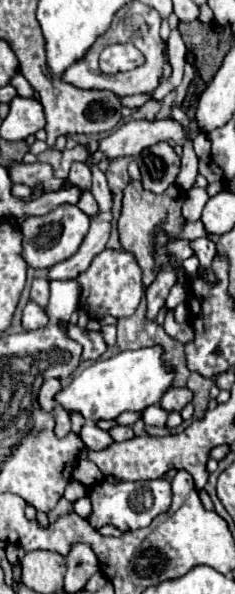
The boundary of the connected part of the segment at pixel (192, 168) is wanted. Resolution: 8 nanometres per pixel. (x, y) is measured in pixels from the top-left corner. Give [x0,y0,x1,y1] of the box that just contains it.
[93,114,201,190]

